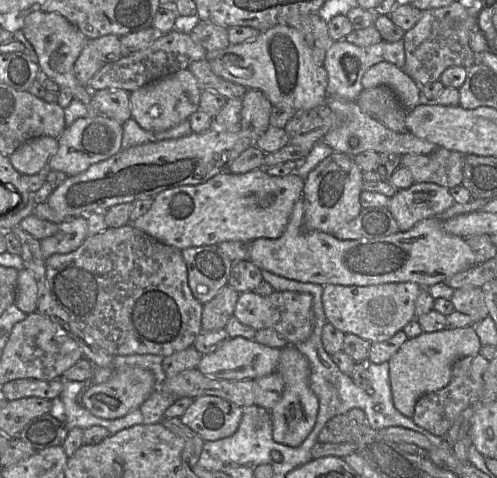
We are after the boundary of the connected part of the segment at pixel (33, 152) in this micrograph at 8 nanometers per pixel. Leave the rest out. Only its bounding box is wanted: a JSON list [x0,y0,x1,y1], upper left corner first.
[10,136,58,175]

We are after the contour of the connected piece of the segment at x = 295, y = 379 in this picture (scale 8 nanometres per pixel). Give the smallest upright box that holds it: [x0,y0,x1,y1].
[271,344,319,447]

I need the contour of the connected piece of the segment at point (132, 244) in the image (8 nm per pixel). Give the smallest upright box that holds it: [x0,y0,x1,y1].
[45,224,203,356]

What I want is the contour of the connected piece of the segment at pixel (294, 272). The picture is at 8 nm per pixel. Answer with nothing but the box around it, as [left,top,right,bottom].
[248,199,477,289]

